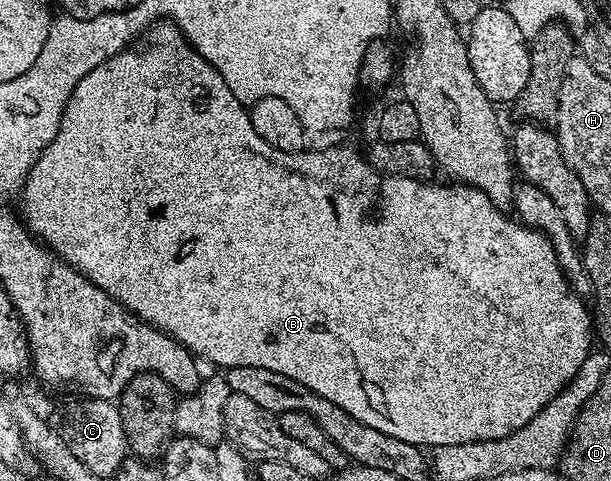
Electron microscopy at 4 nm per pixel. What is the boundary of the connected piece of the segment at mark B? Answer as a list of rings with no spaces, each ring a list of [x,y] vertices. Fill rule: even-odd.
[[[158,21],[153,24],[149,35],[150,44],[143,51],[134,51],[135,49],[121,51],[120,54],[113,55],[108,62],[96,65],[96,69],[89,71],[78,82],[72,97],[66,103],[56,137],[49,143],[41,157],[34,162],[34,168],[25,181],[26,200],[22,203],[20,215],[26,228],[35,239],[49,247],[68,266],[75,267],[81,275],[87,275],[97,287],[104,289],[104,293],[111,295],[115,301],[124,305],[127,311],[132,312],[142,322],[150,324],[163,335],[170,335],[176,342],[184,344],[199,360],[212,363],[218,369],[256,365],[256,369],[272,369],[276,373],[284,373],[284,377],[292,377],[292,381],[300,381],[300,385],[312,389],[320,397],[328,397],[332,405],[340,405],[340,409],[356,417],[360,425],[372,425],[372,429],[380,429],[380,433],[388,433],[388,437],[408,441],[408,445],[416,445],[423,449],[437,449],[448,445],[464,445],[472,441],[492,441],[500,437],[508,437],[516,433],[516,429],[528,425],[528,421],[532,421],[536,413],[543,411],[576,377],[576,373],[582,368],[592,350],[592,344],[590,344],[590,339],[592,343],[592,315],[587,304],[586,307],[582,304],[585,303],[583,296],[577,295],[570,287],[569,281],[557,263],[552,245],[543,235],[538,231],[533,231],[517,218],[509,214],[506,216],[503,208],[488,201],[488,197],[480,193],[480,189],[468,187],[465,183],[454,183],[449,185],[450,187],[445,187],[442,183],[434,183],[435,181],[395,177],[395,175],[381,176],[378,170],[366,160],[365,154],[361,150],[358,152],[354,147],[326,147],[323,151],[309,151],[309,149],[285,151],[268,145],[268,141],[264,141],[264,137],[260,137],[260,133],[252,129],[247,104],[238,100],[236,93],[228,89],[228,81],[224,81],[224,77],[220,77],[218,70],[204,57],[200,57],[200,53],[190,46],[179,27],[169,21]]]

